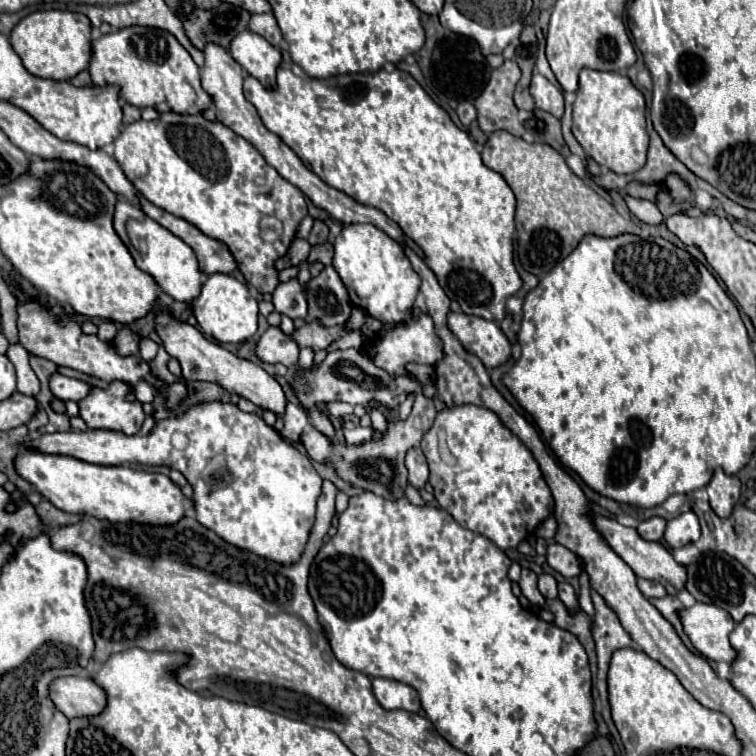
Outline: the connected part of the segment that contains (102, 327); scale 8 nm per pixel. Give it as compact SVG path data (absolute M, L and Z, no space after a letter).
M102 321L98 325L98 337L102 341L112 341L114 335L116 335L116 323L114 321Z

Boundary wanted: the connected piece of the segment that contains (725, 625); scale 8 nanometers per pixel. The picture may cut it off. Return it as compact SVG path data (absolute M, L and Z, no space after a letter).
M694 603L692 607L678 609L680 623L688 635L692 647L706 659L732 661L736 653L728 645L728 633L734 629L732 617L724 609L706 603Z

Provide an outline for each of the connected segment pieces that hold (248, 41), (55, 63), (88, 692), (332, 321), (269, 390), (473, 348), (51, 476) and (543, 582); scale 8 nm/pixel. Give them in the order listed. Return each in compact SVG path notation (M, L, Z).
M248 29L238 33L230 41L230 53L246 73L254 75L258 81L264 81L264 85L272 85L272 81L276 81L276 69L282 55L262 35Z
M36 11L24 17L10 35L10 43L24 67L36 75L56 81L70 81L80 71L88 69L92 57L92 25L86 15L72 11Z
M58 677L48 685L52 703L68 717L90 717L104 709L104 691L88 677Z
M326 265L316 277L310 277L306 285L302 285L302 293L308 303L308 319L310 321L322 321L324 325L342 327L350 317L350 299L344 289L344 283L340 281L336 269L332 265Z
M158 297L156 305L152 307L152 313L154 313L154 325L156 325L156 333L158 337L162 339L166 351L170 353L170 357L178 359L180 365L182 365L182 375L190 381L212 381L212 383L218 383L220 387L228 389L230 393L236 393L240 397L246 397L250 399L254 405L262 407L262 409L268 409L268 411L274 411L278 415L284 413L284 407L286 407L286 399L284 399L284 393L282 393L282 387L274 381L274 377L270 377L262 367L254 365L252 361L248 359L242 359L230 351L226 351L224 347L220 347L218 343L212 343L208 341L196 327L184 323L184 321L178 321L172 311L162 303L162 297Z
M450 311L446 325L452 335L462 343L462 347L468 353L476 355L486 369L502 365L512 353L512 345L496 321Z
M26 447L14 459L16 473L32 483L40 495L44 495L58 509L68 513L84 513L104 517L108 521L178 521L184 517L192 501L182 497L180 489L158 473L148 473L132 467L104 467L80 461L68 455L50 455L34 447Z
M548 573L540 575L538 587L540 587L540 593L542 593L546 599L556 599L556 597L558 597L558 583L556 583L556 579L554 579L552 575L548 575Z

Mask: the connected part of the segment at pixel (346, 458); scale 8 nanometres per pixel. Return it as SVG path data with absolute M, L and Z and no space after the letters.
M416 395L412 413L408 415L406 421L396 421L394 427L384 433L384 441L366 441L362 447L352 447L352 445L344 445L338 441L328 441L328 437L324 437L320 431L316 429L308 429L306 433L300 435L302 445L306 449L306 453L310 455L312 461L316 463L330 463L332 467L336 467L338 475L344 481L350 481L352 485L360 487L360 489L368 489L374 493L380 493L380 497L402 497L406 491L406 483L408 483L408 471L404 469L404 453L410 447L420 445L424 433L432 427L432 421L436 417L436 407L434 401L424 397L424 395Z

